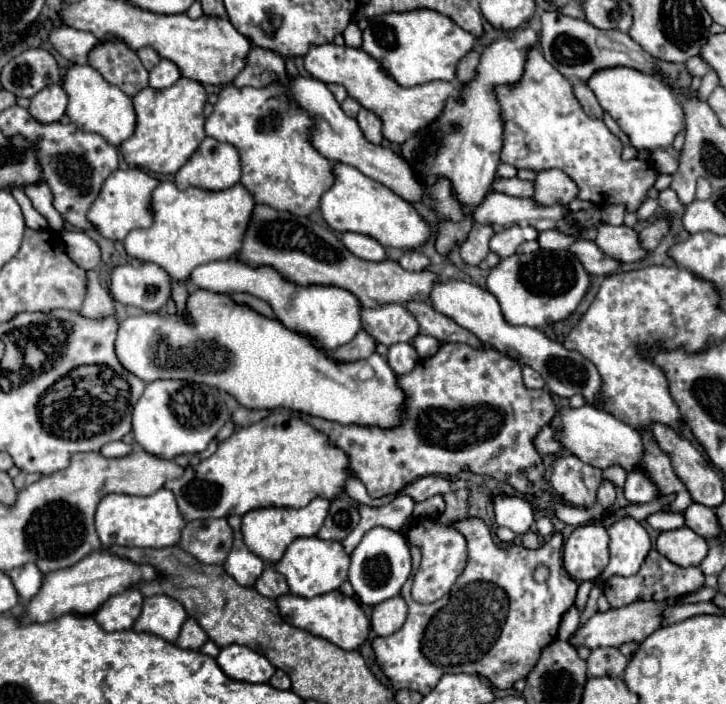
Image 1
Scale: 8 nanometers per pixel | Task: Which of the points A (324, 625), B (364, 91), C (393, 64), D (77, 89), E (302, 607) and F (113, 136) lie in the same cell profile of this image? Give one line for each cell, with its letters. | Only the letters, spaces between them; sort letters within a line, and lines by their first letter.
A E
B
C
D F

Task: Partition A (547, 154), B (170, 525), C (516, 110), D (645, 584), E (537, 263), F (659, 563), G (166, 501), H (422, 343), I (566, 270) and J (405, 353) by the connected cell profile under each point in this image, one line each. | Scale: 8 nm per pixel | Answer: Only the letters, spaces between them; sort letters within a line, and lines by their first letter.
A C
B G
D F
E I
H
J

